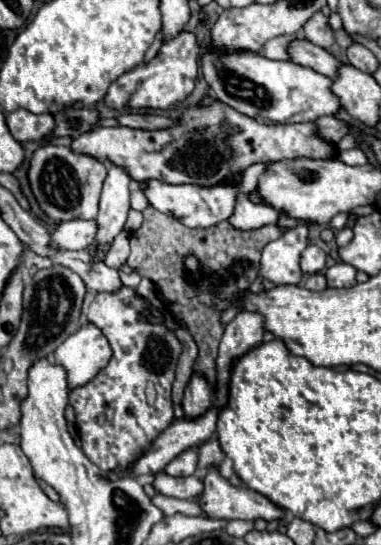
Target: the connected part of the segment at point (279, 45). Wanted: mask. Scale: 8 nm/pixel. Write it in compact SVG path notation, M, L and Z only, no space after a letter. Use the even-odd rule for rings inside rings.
M301 34L277 36L277 38L269 40L269 42L261 48L261 54L267 56L267 58L271 58L271 60L289 60L289 44L291 44L295 38L301 38Z

